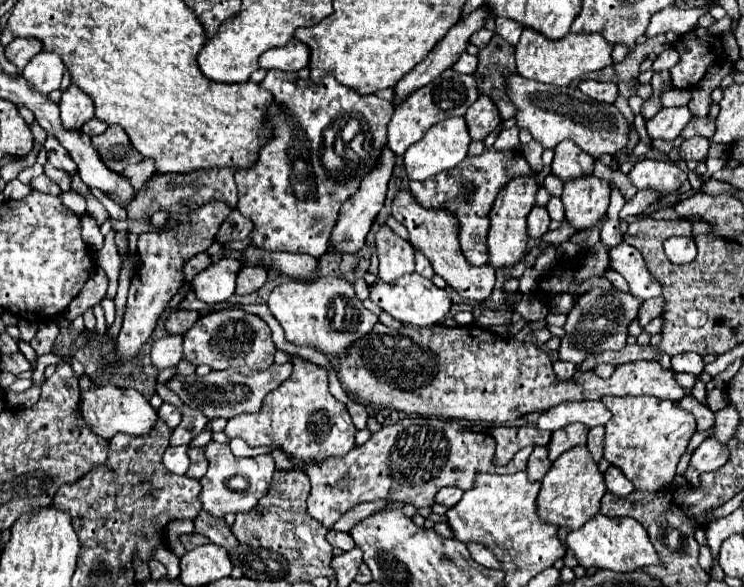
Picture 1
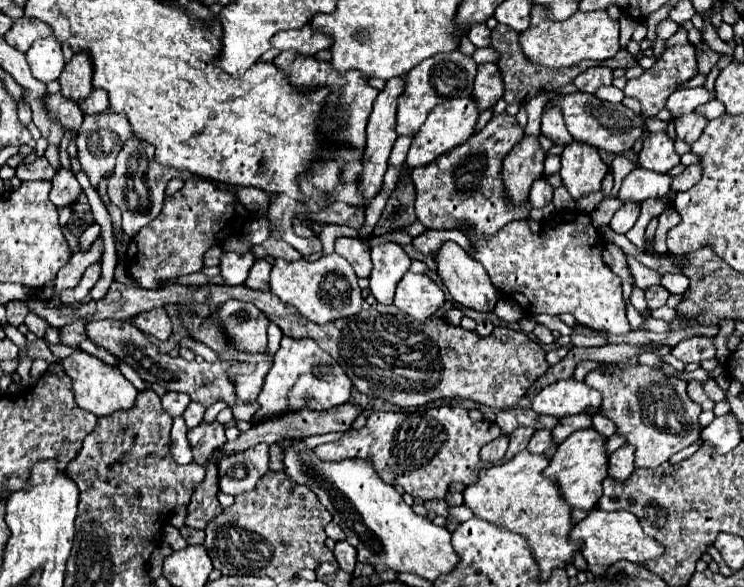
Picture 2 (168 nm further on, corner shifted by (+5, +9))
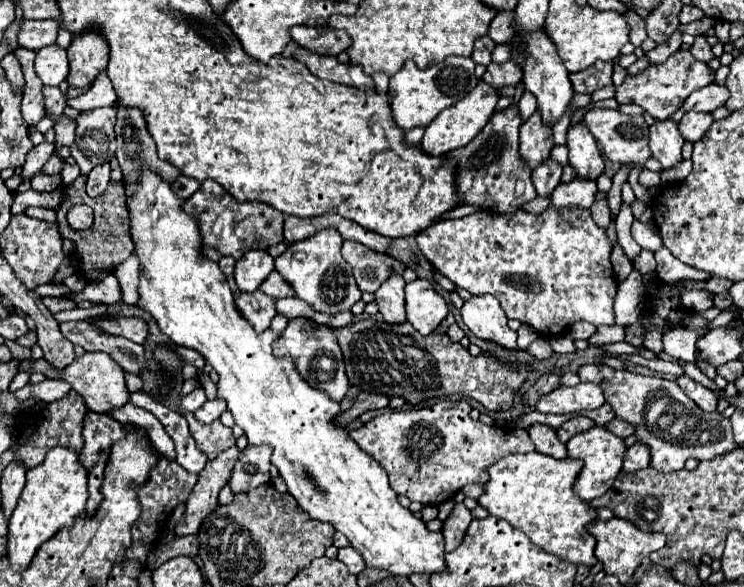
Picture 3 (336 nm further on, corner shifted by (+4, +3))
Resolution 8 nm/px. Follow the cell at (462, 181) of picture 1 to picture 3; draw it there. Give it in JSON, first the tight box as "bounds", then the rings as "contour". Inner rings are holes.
{"bounds":[447,104,537,212],"contour":[[[511,104],[505,110],[497,110],[485,128],[463,148],[449,152],[447,156],[457,160],[457,188],[463,204],[491,206],[495,212],[519,210],[523,202],[529,202],[537,196],[531,182],[531,168],[519,154],[519,126],[523,124],[519,108]],[[481,184],[485,194],[481,194]]]}

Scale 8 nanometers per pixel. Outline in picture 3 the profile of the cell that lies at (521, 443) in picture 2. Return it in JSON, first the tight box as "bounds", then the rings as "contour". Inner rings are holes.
{"bounds":[349,400,535,506],"contour":[[[441,400],[417,410],[387,410],[361,428],[351,430],[349,436],[387,470],[391,488],[397,494],[423,506],[437,506],[451,500],[465,484],[489,482],[487,470],[499,458],[535,450],[527,430],[485,426],[479,420],[471,420],[469,412],[467,400]]]}

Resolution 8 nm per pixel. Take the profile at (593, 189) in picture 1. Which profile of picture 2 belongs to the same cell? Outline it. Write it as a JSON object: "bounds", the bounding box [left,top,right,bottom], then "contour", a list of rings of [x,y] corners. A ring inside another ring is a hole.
{"bounds":[560,140,608,200],"contour":[[[576,140],[564,148],[560,176],[574,200],[598,192],[606,174],[608,166],[600,160],[596,148],[586,148],[586,144],[578,144]]]}

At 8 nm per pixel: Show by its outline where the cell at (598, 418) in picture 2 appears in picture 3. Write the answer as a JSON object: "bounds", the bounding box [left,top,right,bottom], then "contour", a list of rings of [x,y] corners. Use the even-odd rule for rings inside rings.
{"bounds":[607,418,635,438],"contour":[[[615,418],[611,424],[607,424],[607,428],[613,434],[617,434],[619,438],[627,438],[629,434],[635,434],[635,426],[631,422],[625,422],[625,420],[619,420],[619,418]]]}

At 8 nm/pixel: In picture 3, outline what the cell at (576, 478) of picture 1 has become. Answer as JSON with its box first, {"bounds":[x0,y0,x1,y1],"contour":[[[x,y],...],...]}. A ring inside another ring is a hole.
{"bounds":[567,426,627,502],"contour":[[[593,426],[591,430],[573,436],[567,442],[567,452],[569,452],[569,458],[581,458],[581,460],[585,460],[585,466],[583,466],[583,470],[581,470],[577,482],[575,482],[575,492],[579,492],[579,496],[583,500],[591,502],[593,498],[603,496],[613,486],[617,474],[623,468],[623,458],[625,458],[627,446],[625,446],[625,442],[619,436],[615,436],[607,428]]]}

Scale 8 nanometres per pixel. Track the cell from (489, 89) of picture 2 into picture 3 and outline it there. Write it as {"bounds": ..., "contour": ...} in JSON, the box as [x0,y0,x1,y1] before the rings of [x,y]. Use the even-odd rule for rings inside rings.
{"bounds":[483,60,523,90],"contour":[[[513,60],[503,64],[491,62],[491,66],[487,66],[487,72],[483,74],[483,82],[495,86],[497,90],[501,90],[503,86],[515,86],[517,82],[521,82],[521,78],[523,78],[523,72]]]}

